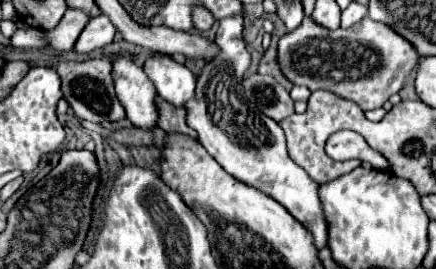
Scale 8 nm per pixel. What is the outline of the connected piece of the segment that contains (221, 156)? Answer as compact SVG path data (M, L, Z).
M242 16L220 20L214 42L218 54L202 66L196 96L184 104L186 124L198 132L198 142L228 174L280 202L312 234L318 250L324 248L326 222L322 222L322 206L318 204L318 184L290 160L282 128L244 98L242 80L250 68L250 52L242 38Z

